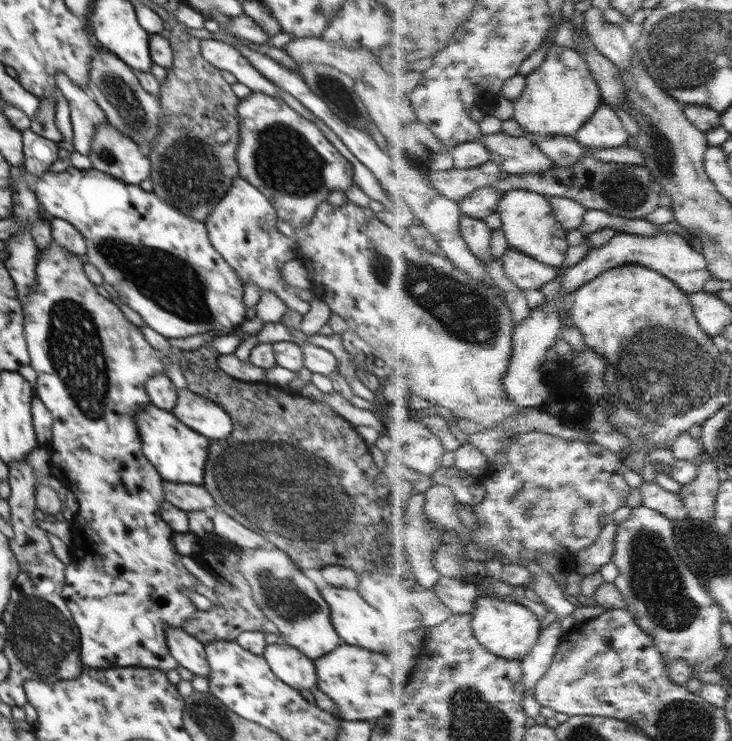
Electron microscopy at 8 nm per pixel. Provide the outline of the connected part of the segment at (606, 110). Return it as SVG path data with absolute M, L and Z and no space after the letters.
M604 102L599 112L577 134L581 144L594 149L611 149L628 145L630 132L612 105Z

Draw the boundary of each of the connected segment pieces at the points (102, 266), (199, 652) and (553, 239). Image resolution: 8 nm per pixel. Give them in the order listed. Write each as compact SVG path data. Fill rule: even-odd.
M69 166L65 171L54 173L46 171L43 175L33 176L32 173L26 171L24 174L24 182L33 190L36 199L44 207L44 210L52 214L56 218L64 219L74 225L84 239L86 239L86 262L92 263L102 273L102 278L114 290L118 292L120 299L128 304L134 312L137 312L145 322L145 326L149 326L162 334L166 338L186 338L186 336L194 336L194 334L204 334L204 332L232 332L246 320L246 304L244 304L244 290L242 289L242 279L238 277L238 273L234 271L232 266L226 262L226 259L212 247L212 243L208 238L208 231L204 222L194 220L188 215L169 206L164 200L161 200L154 191L144 191L140 185L132 185L122 182L109 174L92 169L76 169Z
M170 626L166 630L166 645L180 666L184 666L196 677L210 679L210 665L206 660L205 645L190 636L183 628Z
M512 189L503 195L499 213L502 215L503 229L512 247L531 254L550 266L563 267L571 247L568 244L568 230L559 221L555 208L547 196L533 190Z

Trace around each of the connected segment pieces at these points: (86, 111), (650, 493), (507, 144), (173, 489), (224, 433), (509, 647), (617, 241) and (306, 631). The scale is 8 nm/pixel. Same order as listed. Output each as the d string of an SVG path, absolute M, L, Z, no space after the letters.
M58 73L56 86L60 88L69 104L74 151L88 156L92 138L96 134L96 126L106 121L104 111L89 92L74 84L68 76Z
M655 481L644 483L641 491L644 504L667 514L672 520L678 522L690 516L688 505L680 496L680 492L670 492Z
M502 131L484 137L492 152L492 160L510 175L537 173L557 166L535 138L528 134L518 137Z
M165 481L164 498L174 506L190 512L190 510L213 511L214 497L203 487L203 485L172 483Z
M188 388L177 389L177 396L172 414L185 426L209 440L224 440L230 436L232 420L220 406Z
M481 596L477 602L474 618L476 636L484 643L484 646L512 660L524 660L524 657L532 652L543 633L541 620L538 620L536 614L528 606L524 606L520 600L509 597Z
M629 232L618 233L609 243L602 247L590 249L590 254L576 266L570 267L565 271L565 276L561 280L561 300L566 300L572 294L576 293L588 282L592 282L604 272L624 266L626 263L638 263L659 270L662 274L668 275L668 278L679 283L690 296L703 290L704 284L714 278L710 270L708 258L704 253L698 253L690 241L683 238L680 234L674 232L662 233L660 236L642 236Z
M279 548L239 549L238 570L252 590L252 600L260 606L266 618L276 624L283 642L314 660L342 644L331 623L328 603L316 584L304 575L302 568L289 555Z

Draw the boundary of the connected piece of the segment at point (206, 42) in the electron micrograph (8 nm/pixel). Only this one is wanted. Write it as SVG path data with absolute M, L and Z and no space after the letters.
M214 38L200 40L201 56L220 71L226 70L252 92L264 92L268 96L280 96L273 81L255 70L250 62L232 45Z

